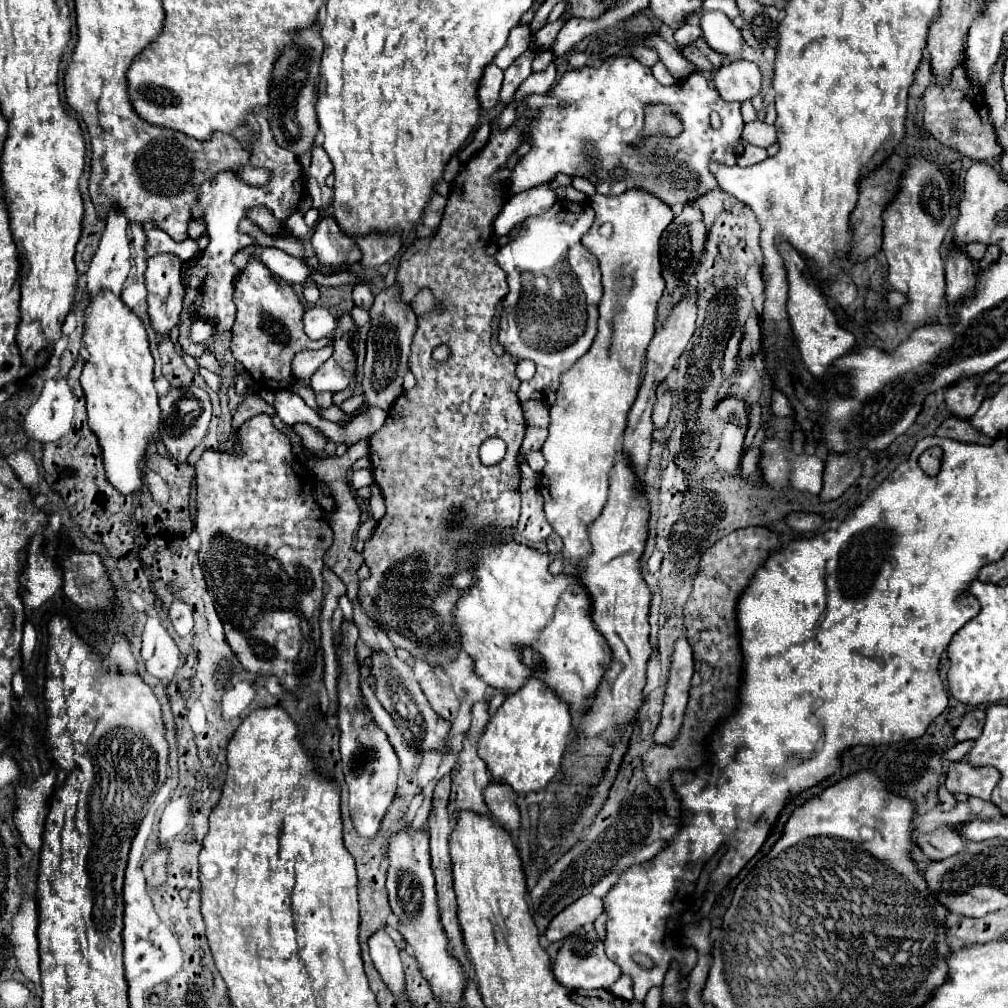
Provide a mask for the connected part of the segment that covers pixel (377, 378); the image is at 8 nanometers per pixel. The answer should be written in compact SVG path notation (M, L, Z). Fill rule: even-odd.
M391 286L375 296L371 306L371 330L367 342L367 358L365 358L365 376L363 376L363 392L365 402L353 412L355 418L363 407L377 406L385 412L389 406L403 394L403 376L409 370L409 354L411 354L411 340L417 330L417 316L411 306L399 300L399 288Z

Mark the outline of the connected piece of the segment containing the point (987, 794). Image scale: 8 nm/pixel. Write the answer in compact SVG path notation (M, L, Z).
M967 760L953 762L947 770L947 790L951 794L967 794L983 800L991 800L991 792L1001 780L999 770L993 766L971 766Z

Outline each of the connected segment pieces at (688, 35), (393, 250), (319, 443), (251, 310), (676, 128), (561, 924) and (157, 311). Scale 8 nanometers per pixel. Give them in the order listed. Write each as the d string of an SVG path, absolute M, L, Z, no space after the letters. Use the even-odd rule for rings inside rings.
M683 24L681 28L675 30L675 40L679 46L687 46L691 42L695 42L701 36L701 30L697 24Z
M371 234L371 236L357 236L355 238L359 250L361 250L361 266L363 268L379 268L395 258L401 250L399 236L387 236L387 234Z
M303 422L303 424L295 424L293 430L301 436L303 446L305 446L311 454L321 454L321 452L323 452L327 438L325 438L325 436L319 436L313 426L307 426L307 424Z
M257 258L249 260L247 268L235 282L235 306L237 316L231 330L231 352L235 360L245 366L259 388L289 388L295 382L291 372L293 356L303 350L319 350L331 342L329 338L307 338L301 322L305 306L301 304L299 296L287 282L273 276L271 270Z
M649 106L645 116L647 116L647 122L645 122L647 134L663 132L667 136L677 136L681 132L679 118L667 106Z
M593 894L581 896L577 902L567 906L567 910L559 912L551 920L551 926L547 926L547 934L543 934L543 936L547 938L547 942L563 940L569 934L573 934L577 928L581 928L585 924L593 924L601 912L603 912L601 898L597 898Z
M155 254L147 260L145 272L147 306L151 326L159 336L169 336L177 326L185 296L181 284L181 260L175 254Z

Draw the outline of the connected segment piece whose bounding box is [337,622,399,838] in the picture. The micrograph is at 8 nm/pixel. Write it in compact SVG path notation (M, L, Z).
M351 622L341 624L343 630L343 648L339 650L341 660L341 676L339 676L339 730L341 730L341 758L343 758L343 774L349 786L349 808L353 816L353 824L359 834L365 838L375 838L379 834L385 812L389 810L395 798L395 786L399 776L399 760L393 746L387 740L387 734L373 726L373 720L367 712L361 712L359 700L359 668L355 664L355 642L359 638L359 630Z

